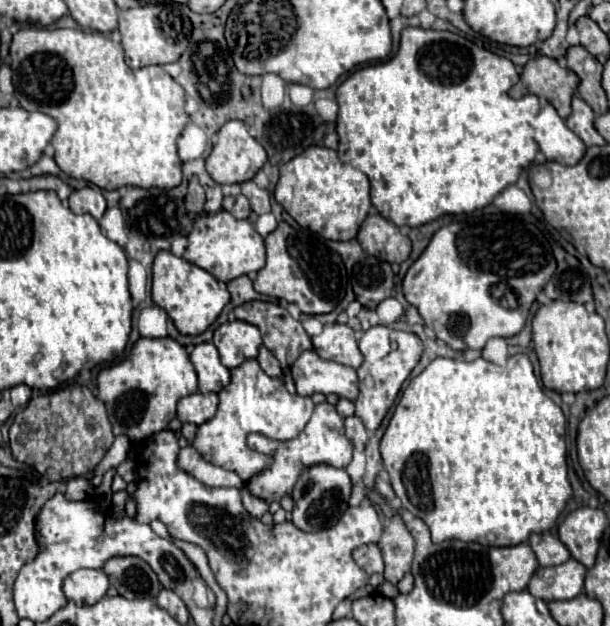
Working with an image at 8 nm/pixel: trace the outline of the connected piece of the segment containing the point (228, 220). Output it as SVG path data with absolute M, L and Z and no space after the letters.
M220 209L218 213L202 213L194 219L184 257L186 261L206 269L208 273L214 273L214 277L218 277L218 281L222 283L256 273L266 265L264 239L254 231L250 221L238 221L224 209Z

